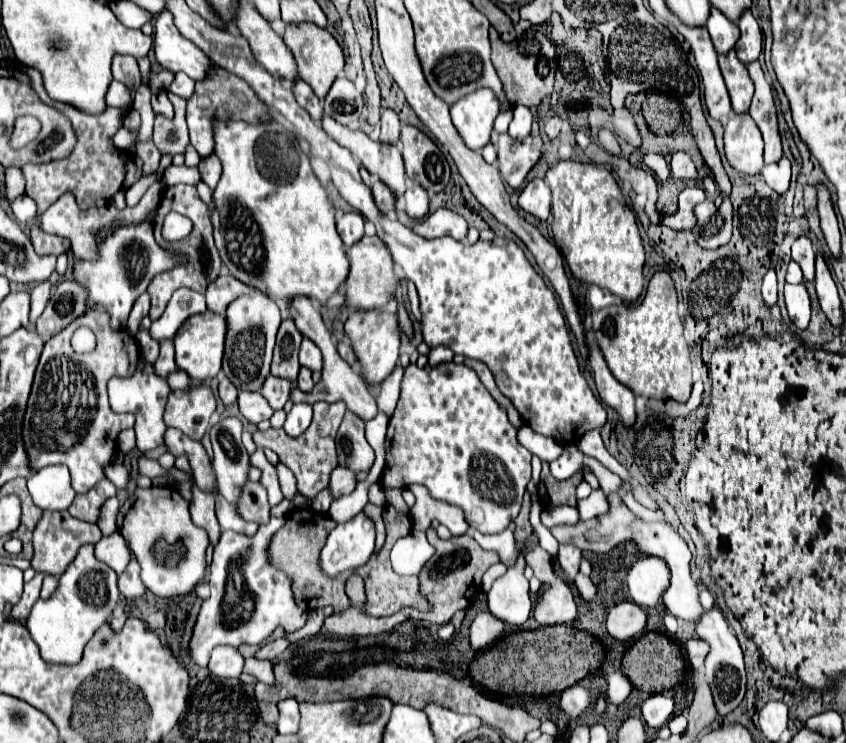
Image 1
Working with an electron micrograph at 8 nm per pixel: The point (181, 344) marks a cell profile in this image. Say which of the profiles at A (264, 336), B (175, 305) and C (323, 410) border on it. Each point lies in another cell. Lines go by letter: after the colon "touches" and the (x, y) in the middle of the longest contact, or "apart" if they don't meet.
A: touches (223, 343)
B: touches (185, 319)
C: apart

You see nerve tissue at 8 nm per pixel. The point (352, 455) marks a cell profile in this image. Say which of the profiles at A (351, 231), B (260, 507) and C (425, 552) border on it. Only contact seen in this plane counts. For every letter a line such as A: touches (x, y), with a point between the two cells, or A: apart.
A: apart
B: apart
C: apart

